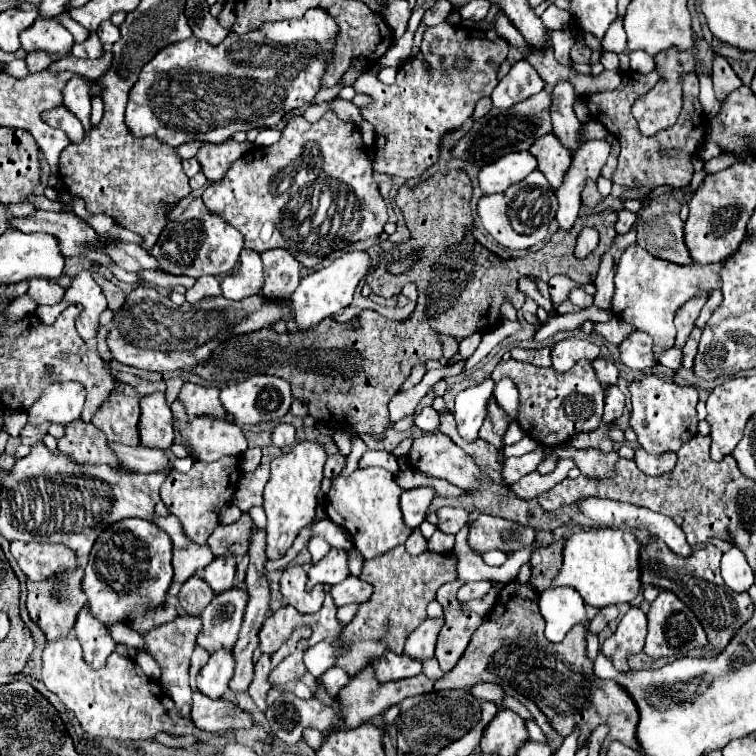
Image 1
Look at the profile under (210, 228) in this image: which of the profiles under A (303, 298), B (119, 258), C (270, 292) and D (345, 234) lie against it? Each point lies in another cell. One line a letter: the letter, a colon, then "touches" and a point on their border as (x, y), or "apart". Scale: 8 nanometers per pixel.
A: apart
B: touches (155, 259)
C: apart
D: touches (224, 220)

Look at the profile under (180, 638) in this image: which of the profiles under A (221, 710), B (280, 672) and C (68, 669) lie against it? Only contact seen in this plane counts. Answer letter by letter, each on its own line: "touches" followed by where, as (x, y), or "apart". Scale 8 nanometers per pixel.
A: touches (191, 703)
B: apart
C: touches (172, 701)

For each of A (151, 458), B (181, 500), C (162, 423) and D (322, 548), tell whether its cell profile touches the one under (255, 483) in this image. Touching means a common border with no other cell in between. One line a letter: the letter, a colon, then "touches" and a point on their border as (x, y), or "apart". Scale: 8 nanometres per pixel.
A: apart
B: touches (235, 487)
C: apart
D: apart

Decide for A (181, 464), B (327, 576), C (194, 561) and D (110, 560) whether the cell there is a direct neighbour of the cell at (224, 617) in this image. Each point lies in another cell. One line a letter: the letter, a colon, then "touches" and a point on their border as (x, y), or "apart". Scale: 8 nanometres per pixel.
A: apart
B: apart
C: apart
D: apart

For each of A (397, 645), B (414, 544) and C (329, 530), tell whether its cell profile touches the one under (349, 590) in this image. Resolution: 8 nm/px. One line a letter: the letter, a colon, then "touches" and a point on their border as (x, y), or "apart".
A: touches (369, 584)
B: apart
C: apart

